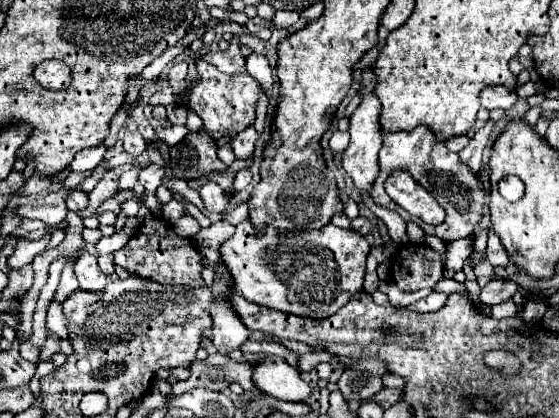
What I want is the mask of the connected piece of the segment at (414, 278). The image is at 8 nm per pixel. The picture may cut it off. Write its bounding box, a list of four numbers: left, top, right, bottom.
[392,247,444,291]

